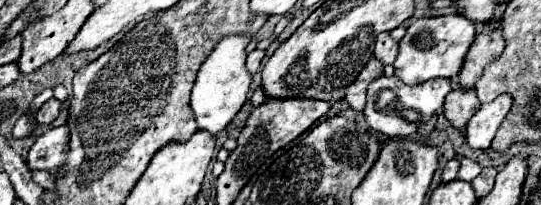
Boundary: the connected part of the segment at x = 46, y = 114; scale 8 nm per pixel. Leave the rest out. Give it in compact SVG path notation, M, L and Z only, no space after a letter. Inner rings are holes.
M49 99L37 113L37 123L39 125L49 125L57 119L59 115L59 109L61 109L61 103L57 99Z

